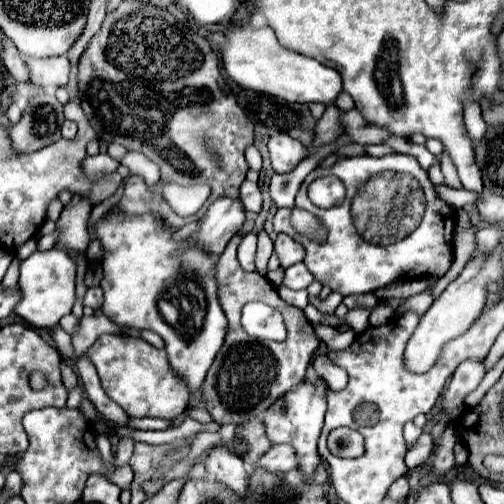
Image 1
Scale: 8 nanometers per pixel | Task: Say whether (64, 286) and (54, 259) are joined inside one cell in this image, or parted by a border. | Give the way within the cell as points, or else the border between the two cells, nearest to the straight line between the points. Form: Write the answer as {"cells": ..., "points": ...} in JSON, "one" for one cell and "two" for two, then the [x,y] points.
{"cells":"one","points":[[62,271]]}

